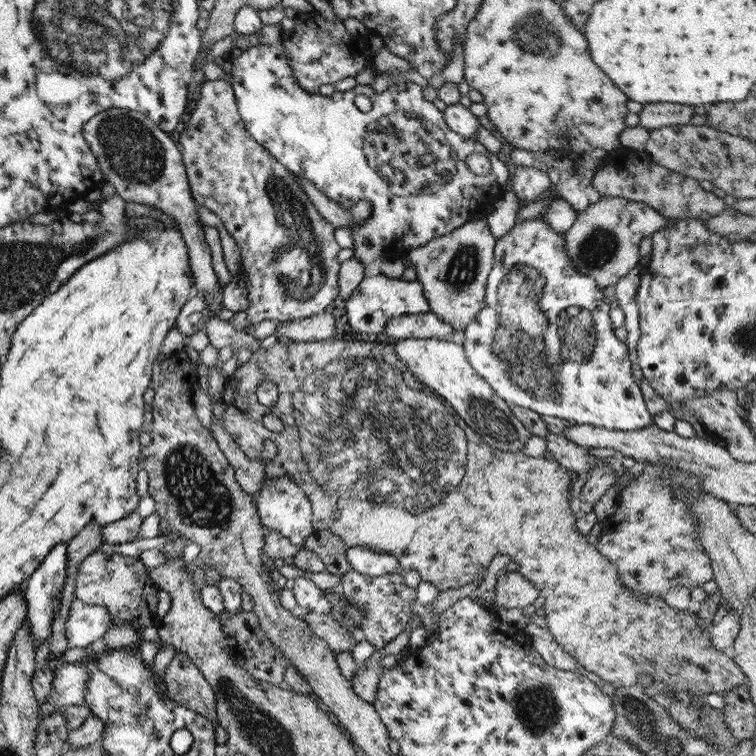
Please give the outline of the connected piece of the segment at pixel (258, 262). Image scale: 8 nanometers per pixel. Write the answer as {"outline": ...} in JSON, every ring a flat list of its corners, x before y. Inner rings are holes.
{"outline":[[223,78,208,81,205,80,198,88,197,99,192,102,188,112,186,113,183,123,174,134,174,138,180,148,182,154,182,163,186,170,186,177,190,186,191,196,199,206,205,206,207,210,217,215,221,220,227,234,233,238,239,248,241,256,241,270,247,275,245,278,245,293,247,293,247,301,249,308,245,310,246,321,251,325,250,330,255,328,263,320,273,320,281,322,295,321,304,319,311,315,324,312,328,305,331,305,334,299,338,296,337,291,337,274,340,262,337,260,337,252,339,247,333,239,334,226,327,222,317,212,317,209,311,204,307,195,303,192,300,184,296,181,293,173,290,173,279,161,276,161,268,150,265,150,260,144,257,144,251,135,244,129,243,121,239,116,237,105,235,102,234,92,230,82,226,82]]}

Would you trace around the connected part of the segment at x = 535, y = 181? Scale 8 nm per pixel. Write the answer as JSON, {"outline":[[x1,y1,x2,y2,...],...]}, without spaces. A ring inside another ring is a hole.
{"outline":[[517,167,511,179,512,191,520,204,533,203,544,190,550,188,549,178,533,167]]}

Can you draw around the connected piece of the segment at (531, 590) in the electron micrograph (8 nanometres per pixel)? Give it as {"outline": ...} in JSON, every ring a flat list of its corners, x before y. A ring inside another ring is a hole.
{"outline":[[500,571,495,579,494,603,503,608,529,606,537,598,537,589,517,571]]}

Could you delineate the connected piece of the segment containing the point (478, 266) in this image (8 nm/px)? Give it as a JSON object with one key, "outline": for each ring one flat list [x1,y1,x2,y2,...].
{"outline":[[477,218,467,221,449,234,432,238,423,246,411,247,402,258,410,262,415,270,429,311,454,331,465,329,475,314,485,308,484,292,492,268,494,241,485,218]]}

